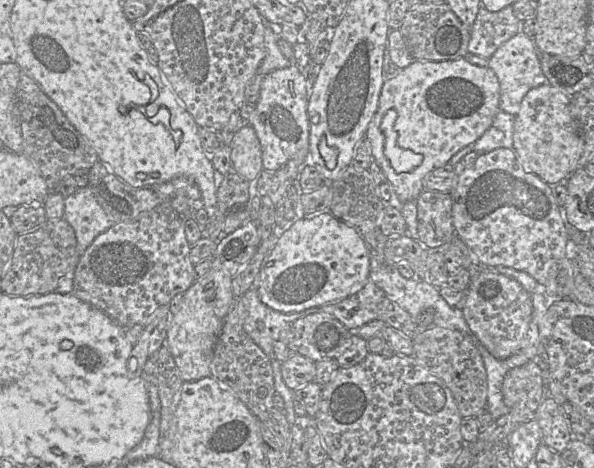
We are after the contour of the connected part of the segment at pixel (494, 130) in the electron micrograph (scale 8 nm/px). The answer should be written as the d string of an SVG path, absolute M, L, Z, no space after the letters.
M499 111L491 126L473 143L473 151L483 154L497 148L512 149L514 121L514 115Z

